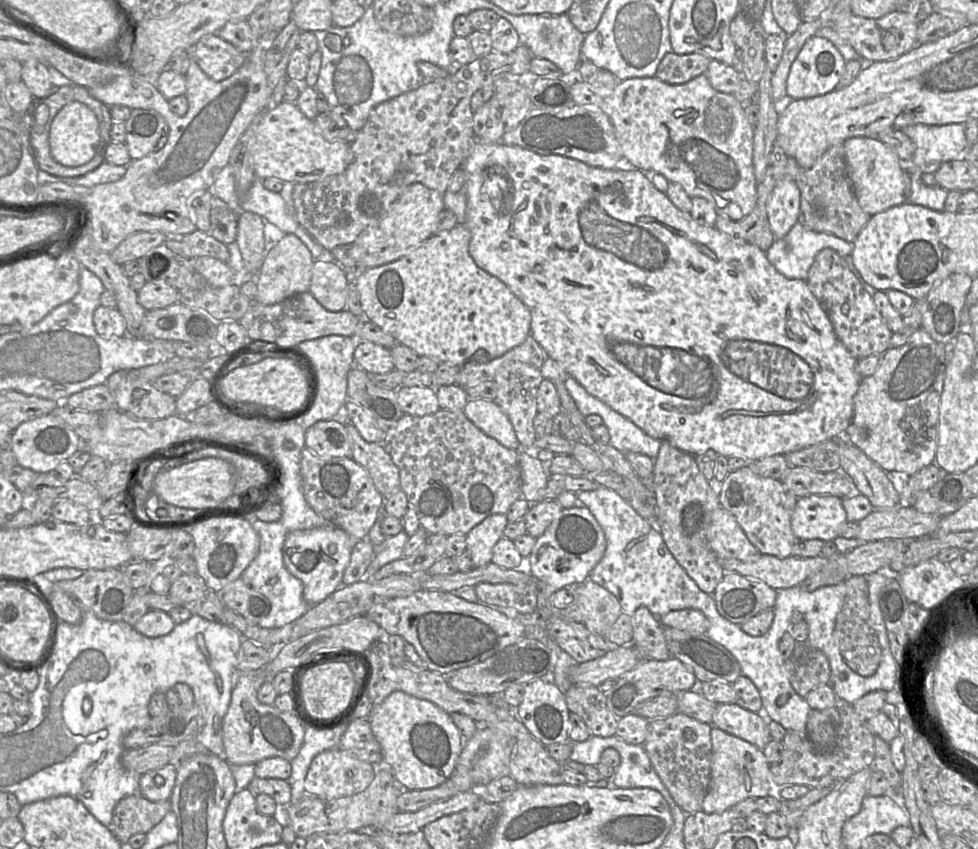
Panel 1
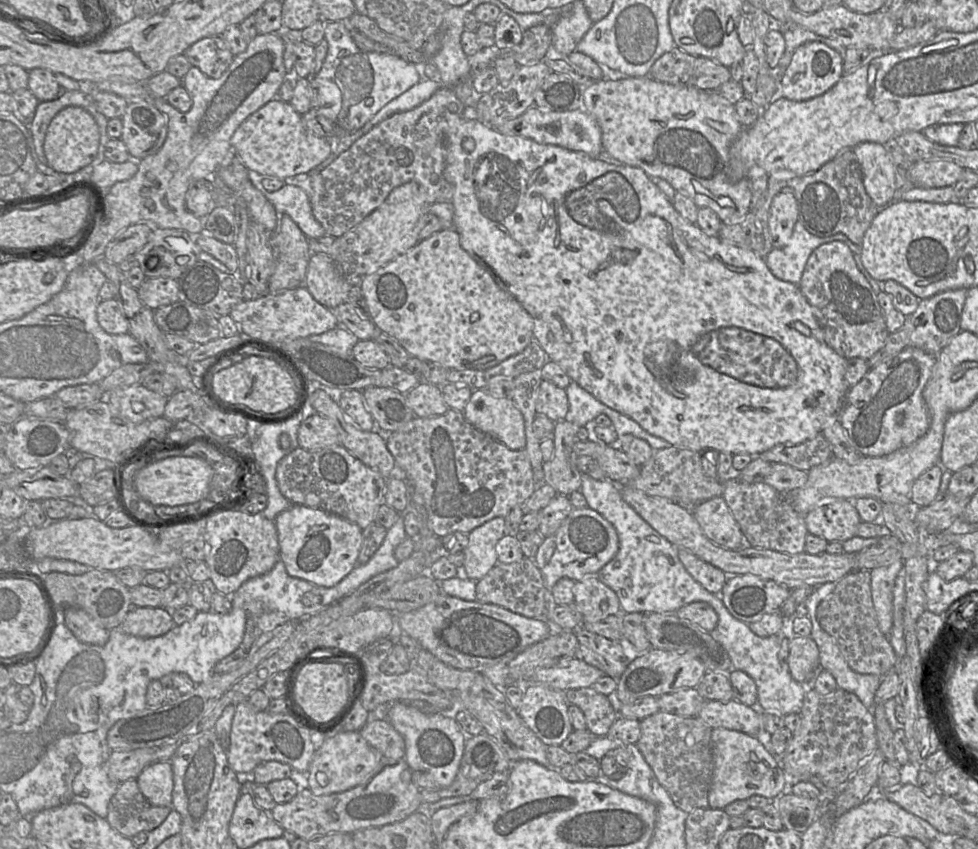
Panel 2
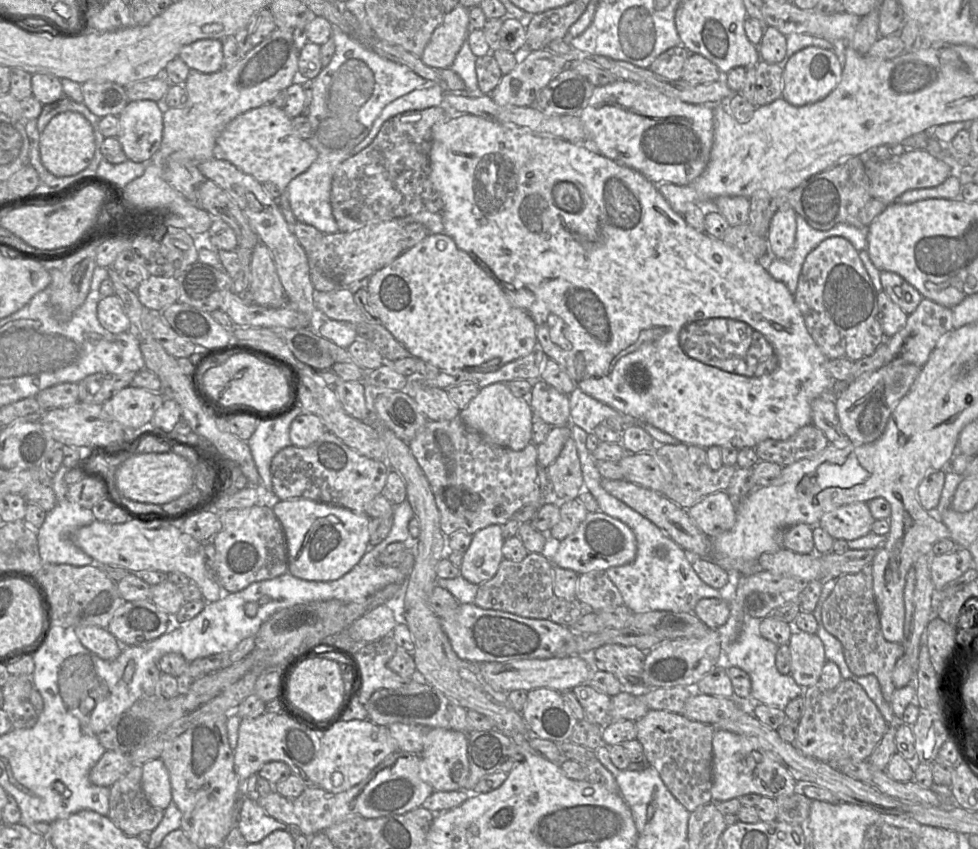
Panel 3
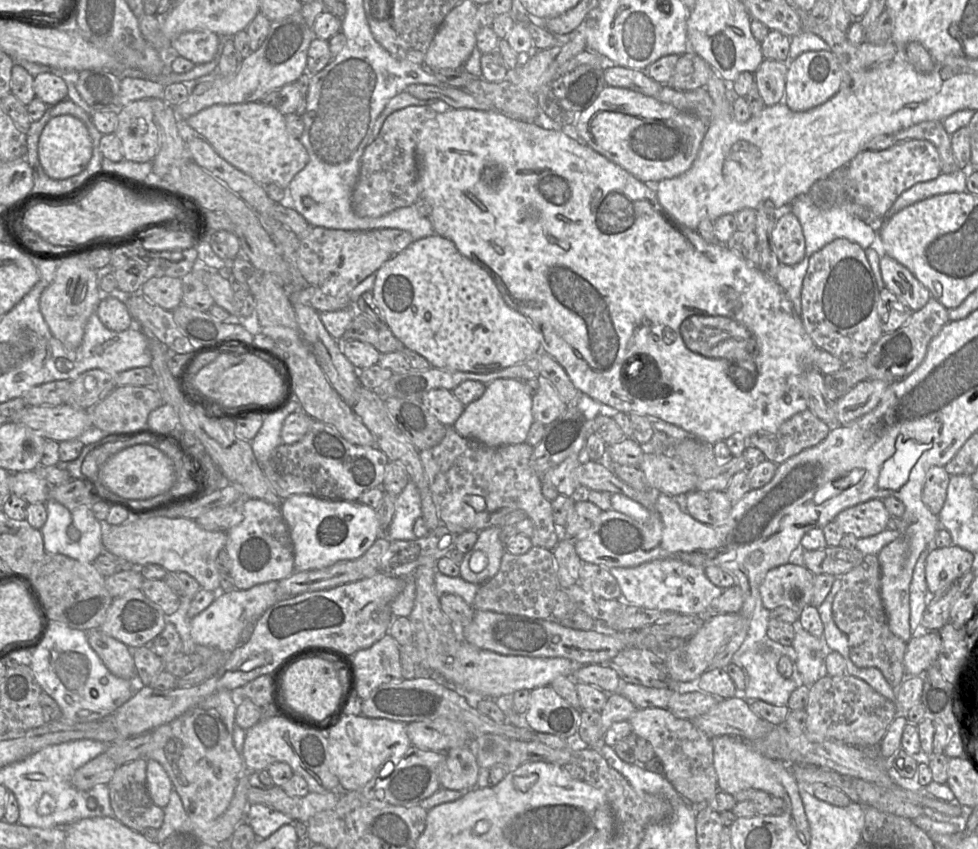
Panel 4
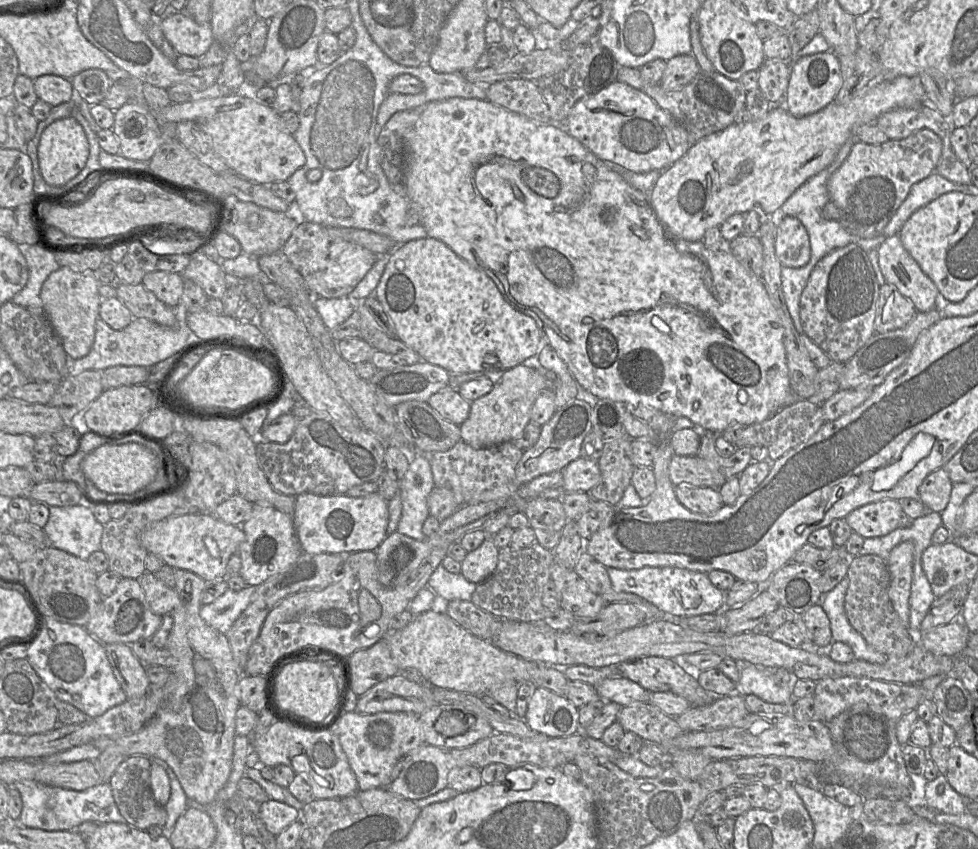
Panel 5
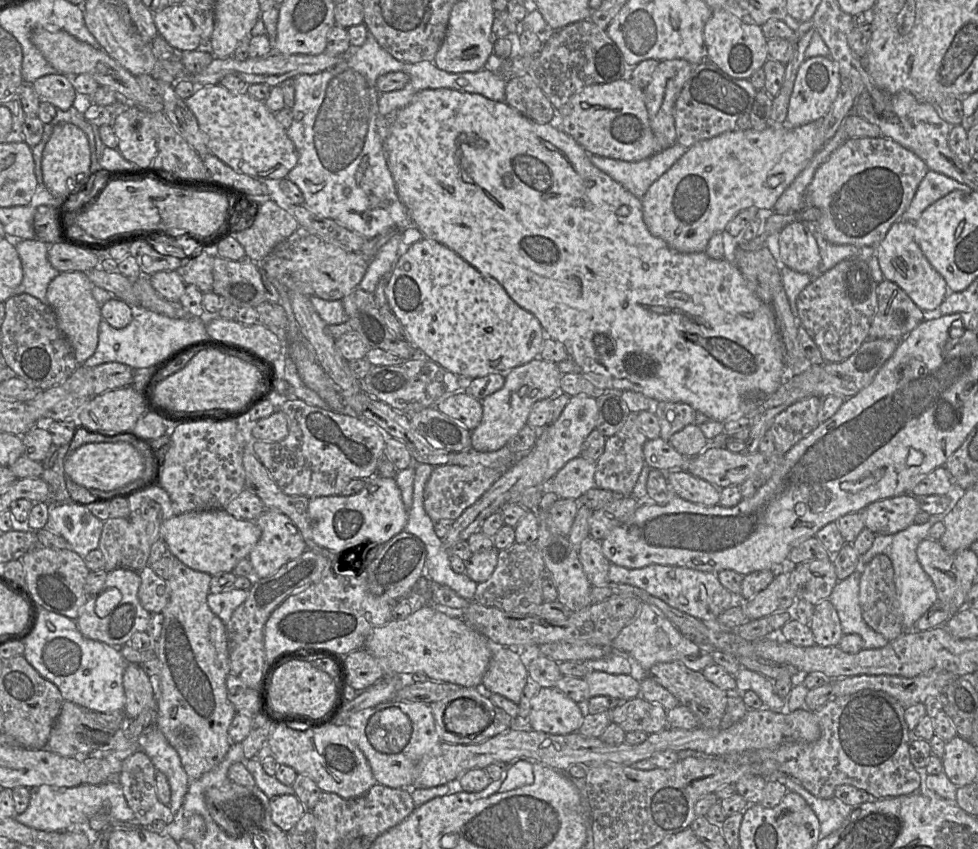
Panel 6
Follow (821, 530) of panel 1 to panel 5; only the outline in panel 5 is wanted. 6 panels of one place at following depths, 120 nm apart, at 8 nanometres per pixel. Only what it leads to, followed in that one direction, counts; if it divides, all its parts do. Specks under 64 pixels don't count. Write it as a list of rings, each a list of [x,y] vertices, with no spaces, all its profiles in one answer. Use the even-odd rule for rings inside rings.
[[[884,499],[853,510],[845,520],[853,532],[864,538],[873,538],[885,536],[897,529],[903,515],[898,500]]]

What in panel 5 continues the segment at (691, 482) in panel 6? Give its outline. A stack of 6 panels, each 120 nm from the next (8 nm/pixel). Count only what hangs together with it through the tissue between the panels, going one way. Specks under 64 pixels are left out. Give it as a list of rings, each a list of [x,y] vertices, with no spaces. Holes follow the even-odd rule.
[[[680,484],[675,486],[679,502],[688,510],[698,514],[711,515],[723,505],[718,489]]]

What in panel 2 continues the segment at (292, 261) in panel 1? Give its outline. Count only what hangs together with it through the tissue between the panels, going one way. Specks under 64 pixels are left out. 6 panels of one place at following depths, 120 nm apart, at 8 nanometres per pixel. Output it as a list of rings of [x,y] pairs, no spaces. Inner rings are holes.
[[[282,214],[281,223],[281,232],[273,239],[273,249],[276,245],[275,270],[269,279],[269,293],[283,289],[294,289],[303,285],[309,260],[312,256],[308,245],[309,238],[305,236],[292,218]]]

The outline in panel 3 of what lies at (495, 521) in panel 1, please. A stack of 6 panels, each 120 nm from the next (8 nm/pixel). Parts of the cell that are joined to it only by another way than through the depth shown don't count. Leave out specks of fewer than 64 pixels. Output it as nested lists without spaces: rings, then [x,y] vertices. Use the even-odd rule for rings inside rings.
[[[499,524],[489,525],[472,535],[472,541],[464,552],[460,574],[469,582],[480,585],[491,579],[504,559],[502,528]]]

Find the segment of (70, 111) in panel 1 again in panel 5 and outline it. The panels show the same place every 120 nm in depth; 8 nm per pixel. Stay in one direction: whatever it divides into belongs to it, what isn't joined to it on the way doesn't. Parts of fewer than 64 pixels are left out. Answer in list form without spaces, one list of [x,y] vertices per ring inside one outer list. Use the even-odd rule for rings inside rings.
[[[73,117],[52,122],[43,131],[38,145],[40,173],[47,184],[63,186],[85,167],[89,157],[89,143],[81,124]]]

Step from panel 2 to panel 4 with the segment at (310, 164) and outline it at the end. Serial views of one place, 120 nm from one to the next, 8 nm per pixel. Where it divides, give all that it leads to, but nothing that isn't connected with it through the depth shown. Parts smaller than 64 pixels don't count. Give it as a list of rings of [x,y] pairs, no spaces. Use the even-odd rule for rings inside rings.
[[[260,101],[241,104],[215,104],[182,122],[185,134],[203,137],[223,159],[264,187],[270,183],[287,189],[293,177],[309,162],[309,155],[287,129],[285,116]]]

